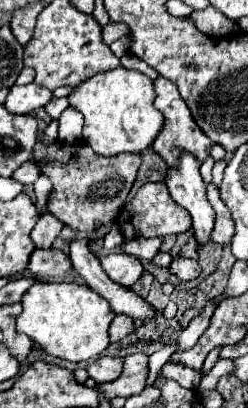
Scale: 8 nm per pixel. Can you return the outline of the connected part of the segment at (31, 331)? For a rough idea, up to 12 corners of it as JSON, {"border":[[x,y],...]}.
{"border":[[36,283],[18,333],[72,363],[110,345],[116,313],[86,285]]}

